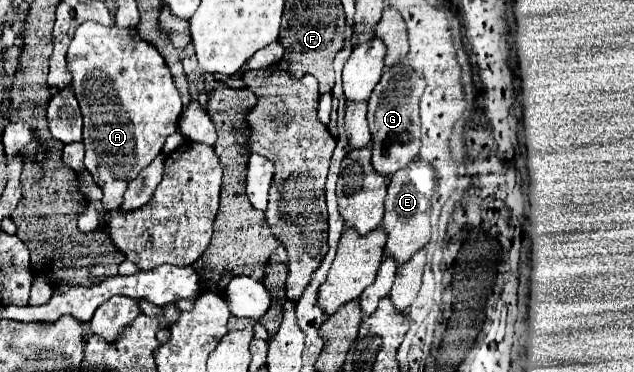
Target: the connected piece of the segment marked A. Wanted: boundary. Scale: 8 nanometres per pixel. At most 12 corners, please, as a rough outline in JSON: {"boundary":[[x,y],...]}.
{"boundary":[[77,27],[67,67],[105,209],[177,131],[181,95],[135,29]]}

